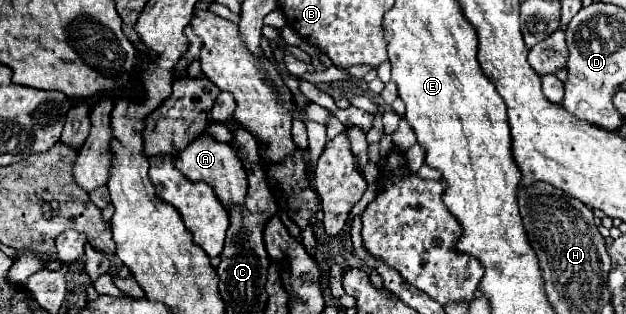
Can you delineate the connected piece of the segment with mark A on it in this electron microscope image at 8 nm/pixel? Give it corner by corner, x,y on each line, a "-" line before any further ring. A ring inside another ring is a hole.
200,134
198,138
194,138
184,150
180,150
176,154
176,166
178,170
192,182
206,182
214,188
216,196
220,198
220,202
228,208
230,204
244,204
246,198
246,188
248,188
248,180
246,180
246,170
244,164
240,160
240,156
236,154
236,150
232,150
230,144
218,142
214,136
210,134

